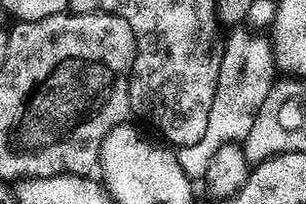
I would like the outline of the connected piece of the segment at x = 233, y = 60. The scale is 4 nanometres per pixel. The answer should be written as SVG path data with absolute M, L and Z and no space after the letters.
M243 27L234 28L230 33L227 46L223 49L223 57L221 53L218 58L217 91L213 95L213 107L209 111L209 127L205 127L205 135L201 135L197 143L182 146L177 153L180 167L192 179L202 178L213 151L217 151L219 145L224 145L229 135L235 135L231 133L245 135L251 130L261 103L265 103L265 99L277 85L277 66L272 42L263 40L262 36Z

